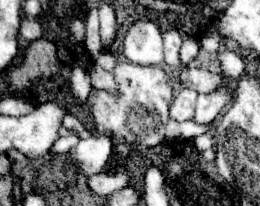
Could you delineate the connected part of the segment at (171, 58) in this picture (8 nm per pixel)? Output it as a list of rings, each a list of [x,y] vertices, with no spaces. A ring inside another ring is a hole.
[[[166,30],[164,32],[164,54],[166,54],[166,64],[176,68],[180,66],[180,58],[178,58],[178,50],[182,44],[182,34],[178,30]]]

